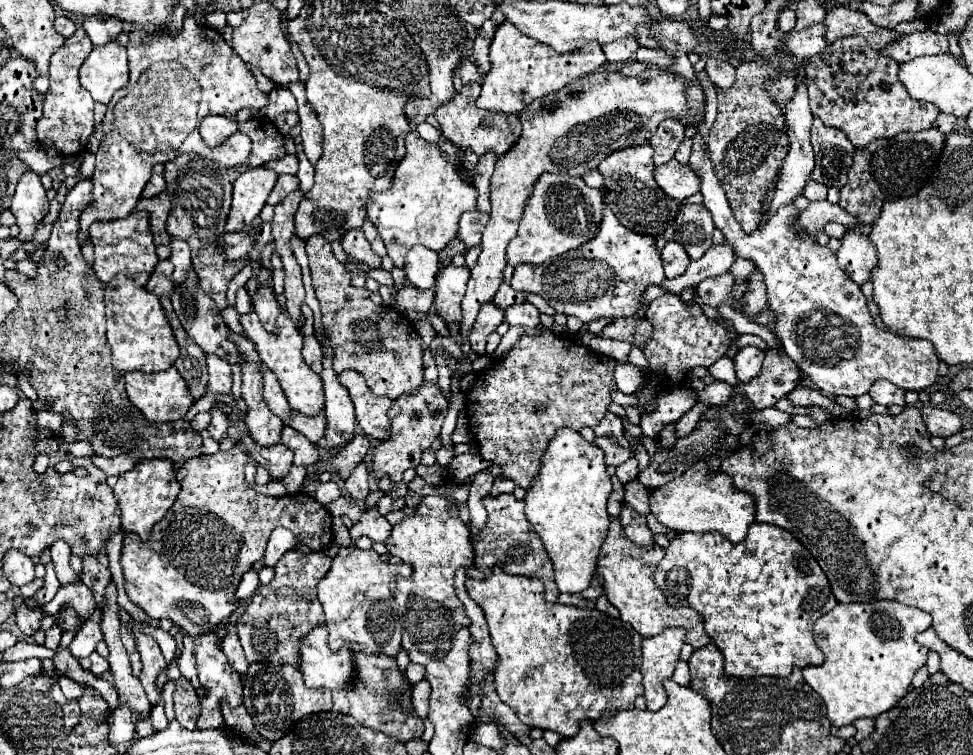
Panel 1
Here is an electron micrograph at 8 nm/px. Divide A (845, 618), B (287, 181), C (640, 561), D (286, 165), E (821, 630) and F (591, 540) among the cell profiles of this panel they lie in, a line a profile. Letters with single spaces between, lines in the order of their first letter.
A E
B
C
D
F

